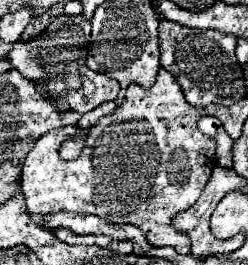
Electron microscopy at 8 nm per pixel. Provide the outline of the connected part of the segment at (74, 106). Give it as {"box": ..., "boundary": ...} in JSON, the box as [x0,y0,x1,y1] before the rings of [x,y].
{"box":[67,68,121,114],"boundary":[[[81,68],[79,76],[81,76],[81,82],[83,82],[81,90],[67,94],[71,110],[75,110],[79,114],[85,114],[85,112],[93,110],[93,108],[97,108],[99,104],[103,104],[107,100],[115,100],[119,90],[121,90],[117,80],[107,78],[101,72]]]}

